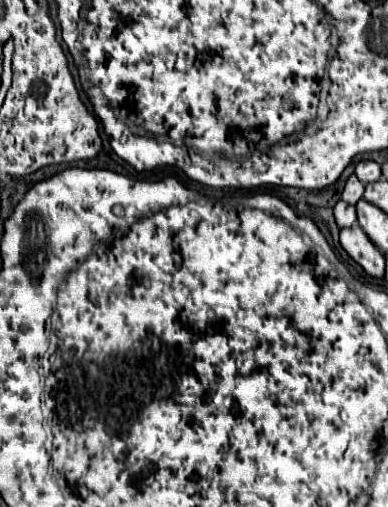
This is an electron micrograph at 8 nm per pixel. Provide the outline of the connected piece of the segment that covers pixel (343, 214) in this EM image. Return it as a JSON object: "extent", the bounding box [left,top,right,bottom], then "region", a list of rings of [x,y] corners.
{"extent":[333,201,357,229],"region":[[[339,201],[333,211],[335,211],[335,221],[337,221],[337,225],[339,225],[341,229],[355,225],[355,221],[357,221],[355,205],[349,205],[349,203],[345,203],[345,201]]]}

